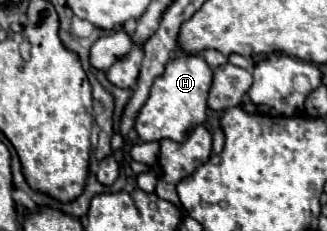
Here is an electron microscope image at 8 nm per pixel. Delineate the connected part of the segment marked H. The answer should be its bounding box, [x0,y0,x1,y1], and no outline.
[134,54,212,142]

